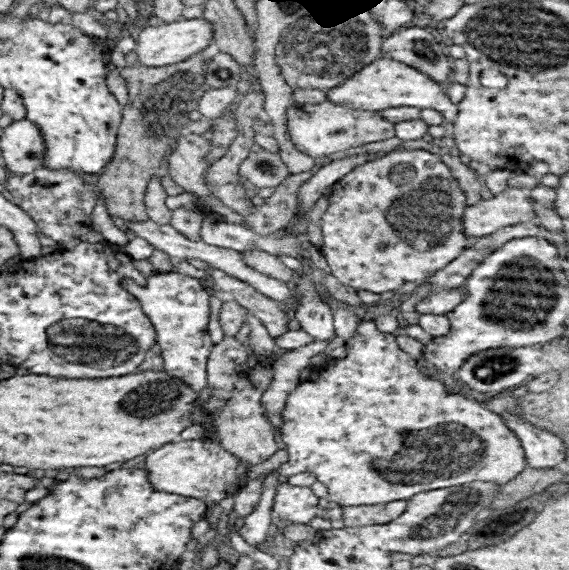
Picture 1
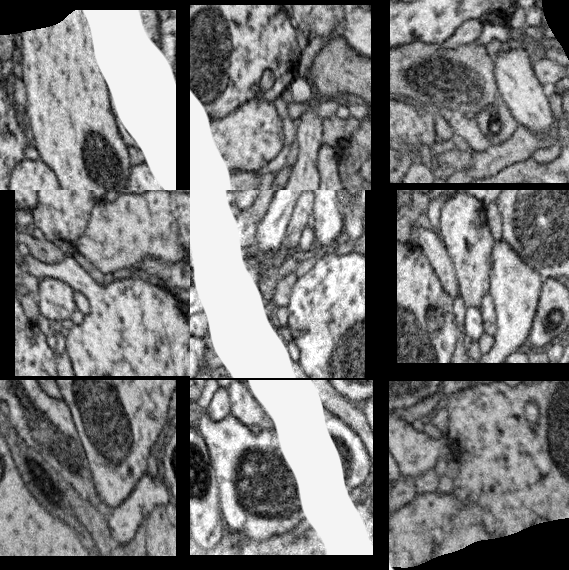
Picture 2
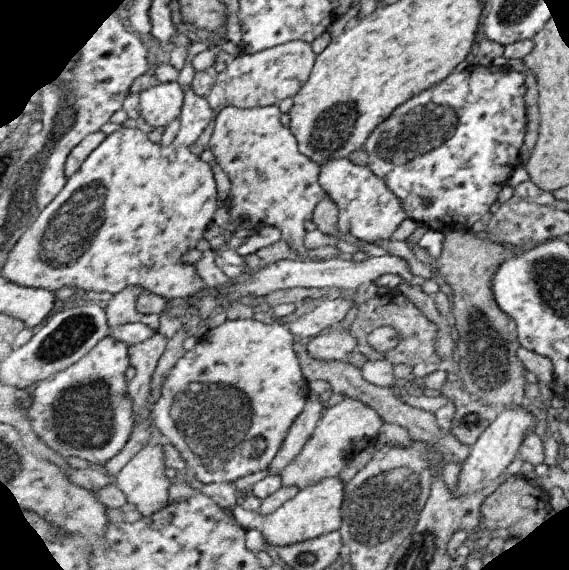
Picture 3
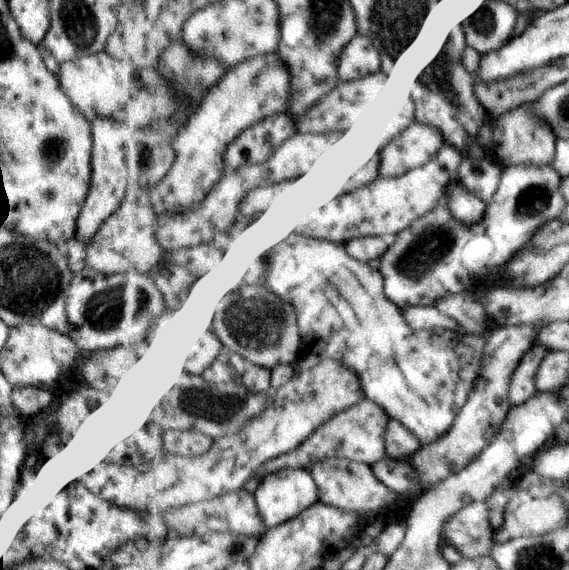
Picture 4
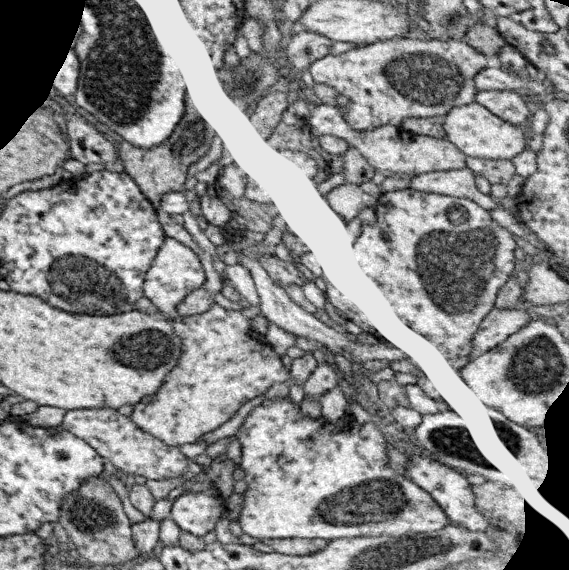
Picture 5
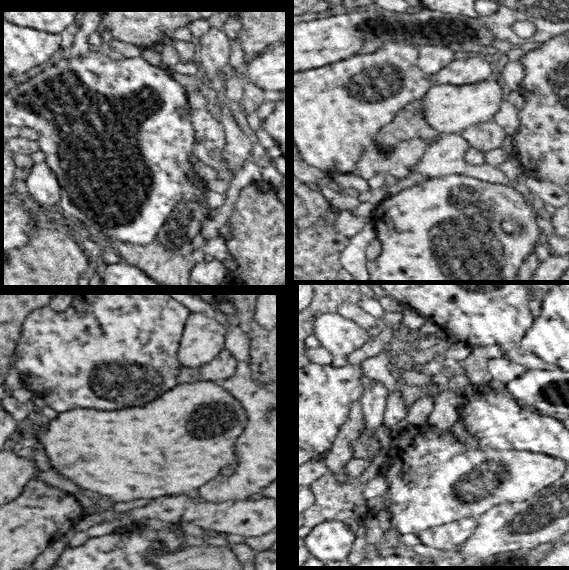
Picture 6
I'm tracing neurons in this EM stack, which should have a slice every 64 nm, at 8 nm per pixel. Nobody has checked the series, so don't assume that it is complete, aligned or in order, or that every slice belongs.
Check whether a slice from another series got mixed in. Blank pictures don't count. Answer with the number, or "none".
4

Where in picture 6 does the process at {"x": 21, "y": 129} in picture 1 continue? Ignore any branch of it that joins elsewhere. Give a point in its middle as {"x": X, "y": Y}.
{"x": 42, "y": 186}

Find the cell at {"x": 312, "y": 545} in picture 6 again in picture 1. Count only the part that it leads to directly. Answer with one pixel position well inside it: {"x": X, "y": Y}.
{"x": 299, "y": 505}

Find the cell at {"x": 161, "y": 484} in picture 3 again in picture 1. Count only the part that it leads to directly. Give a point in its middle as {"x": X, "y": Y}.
{"x": 513, "y": 206}

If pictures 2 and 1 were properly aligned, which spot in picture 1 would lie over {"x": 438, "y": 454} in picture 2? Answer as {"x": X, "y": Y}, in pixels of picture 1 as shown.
{"x": 522, "y": 182}

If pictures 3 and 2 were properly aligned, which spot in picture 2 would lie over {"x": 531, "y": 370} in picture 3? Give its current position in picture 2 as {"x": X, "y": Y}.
{"x": 469, "y": 45}

